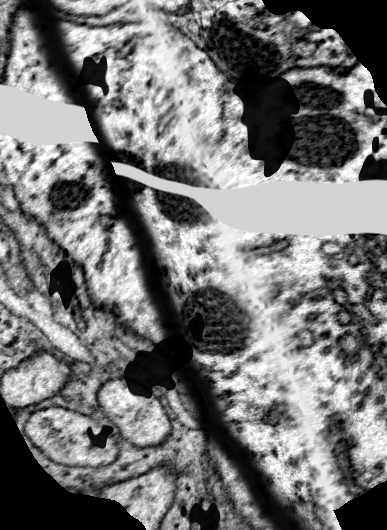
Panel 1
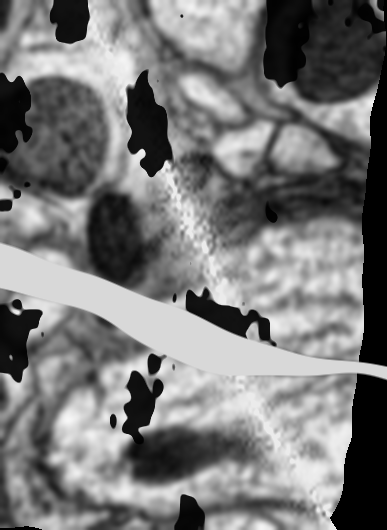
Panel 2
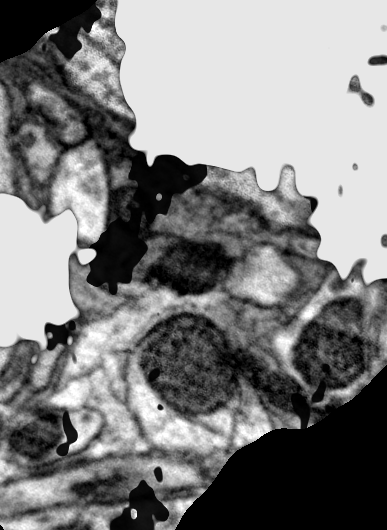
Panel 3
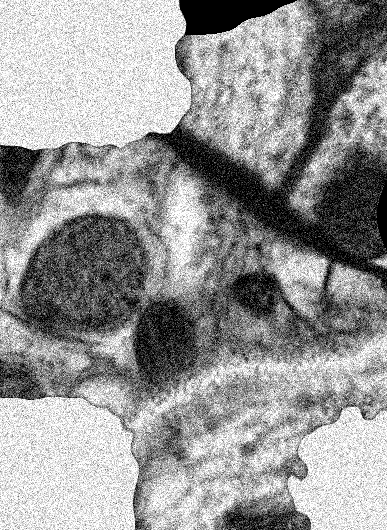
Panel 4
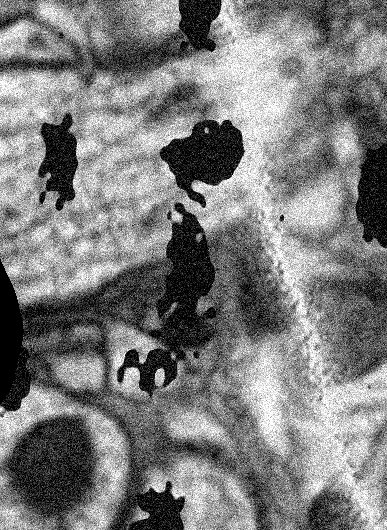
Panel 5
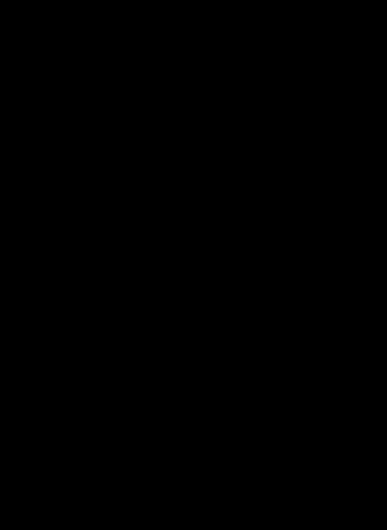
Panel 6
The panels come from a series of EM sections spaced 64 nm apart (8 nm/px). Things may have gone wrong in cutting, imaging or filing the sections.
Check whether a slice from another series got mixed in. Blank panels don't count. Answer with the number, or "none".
1

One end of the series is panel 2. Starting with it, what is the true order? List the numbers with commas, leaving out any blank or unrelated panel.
2, 4, 5, 3

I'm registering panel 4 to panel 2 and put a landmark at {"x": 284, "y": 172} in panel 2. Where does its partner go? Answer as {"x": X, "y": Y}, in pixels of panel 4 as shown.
{"x": 339, "y": 316}

